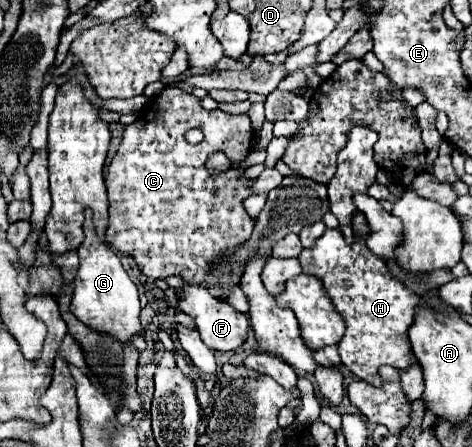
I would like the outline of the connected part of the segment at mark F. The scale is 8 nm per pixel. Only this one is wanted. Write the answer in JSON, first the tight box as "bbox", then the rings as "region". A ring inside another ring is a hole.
{"bbox":[179,284,249,352],"region":[[[185,284],[185,288],[181,290],[181,296],[179,296],[179,308],[195,320],[201,340],[211,350],[219,350],[219,352],[237,350],[249,336],[249,318],[245,314],[237,312],[229,302],[213,298],[209,292],[205,292],[205,286]]]}

